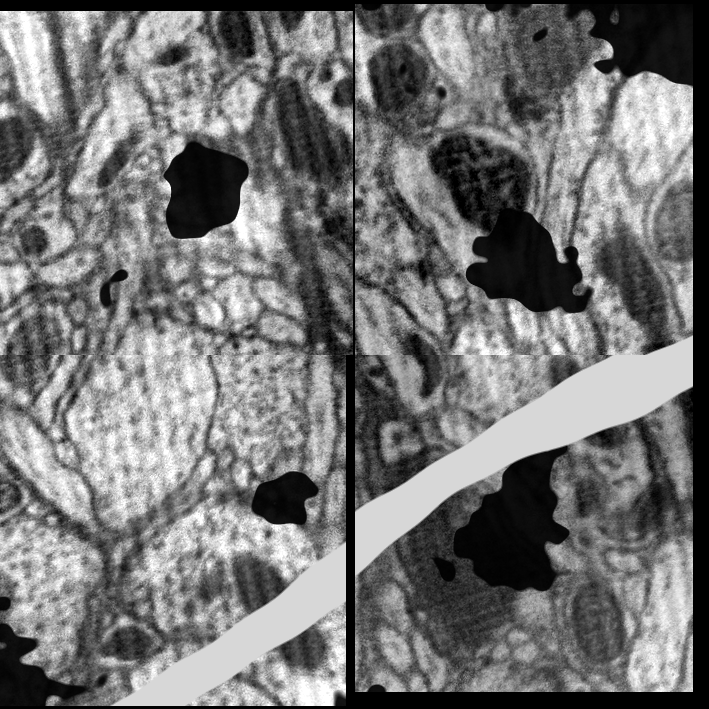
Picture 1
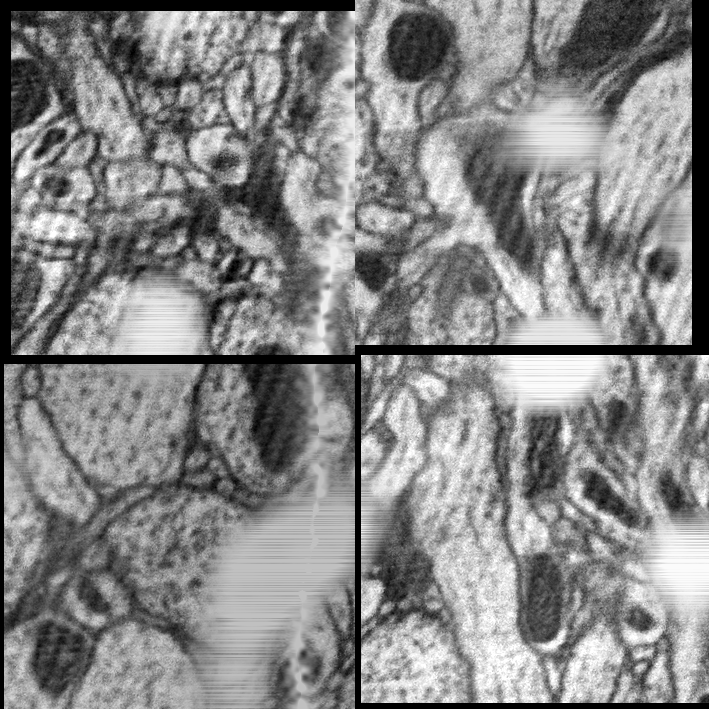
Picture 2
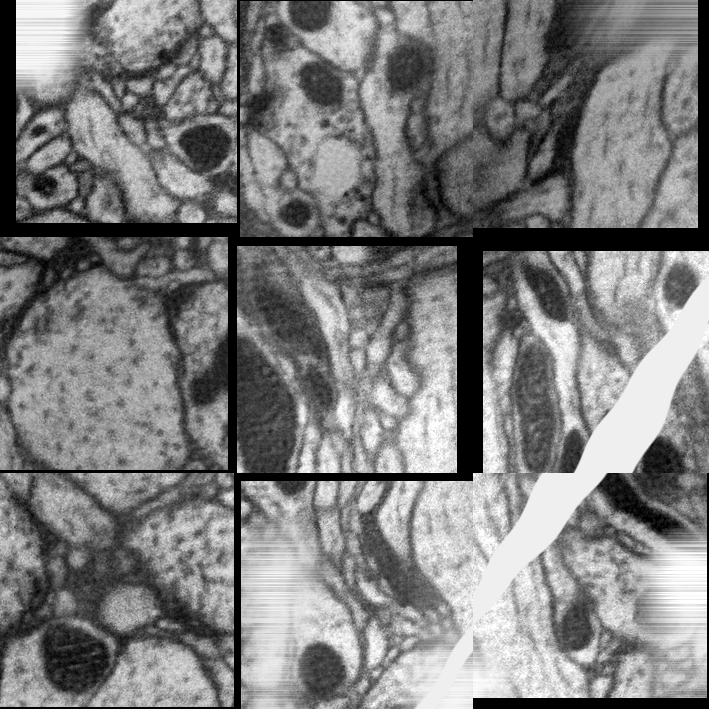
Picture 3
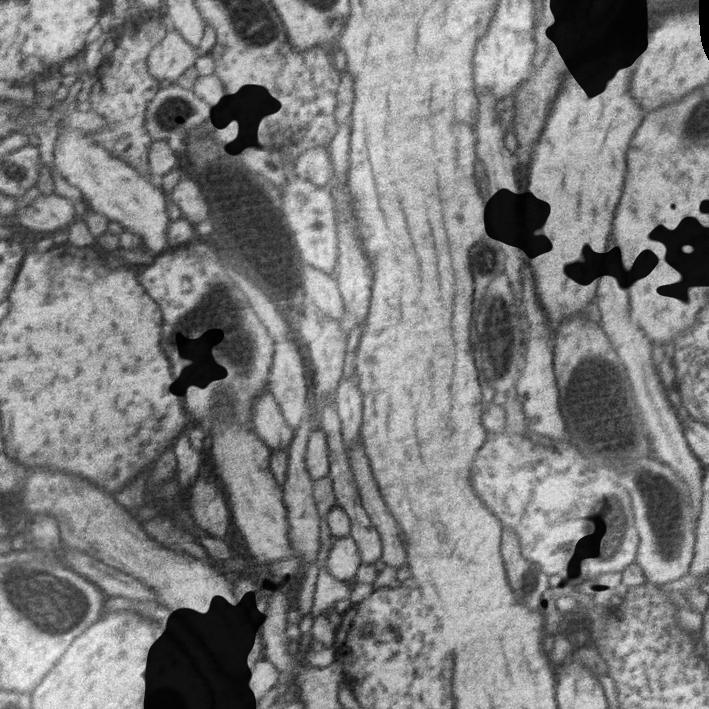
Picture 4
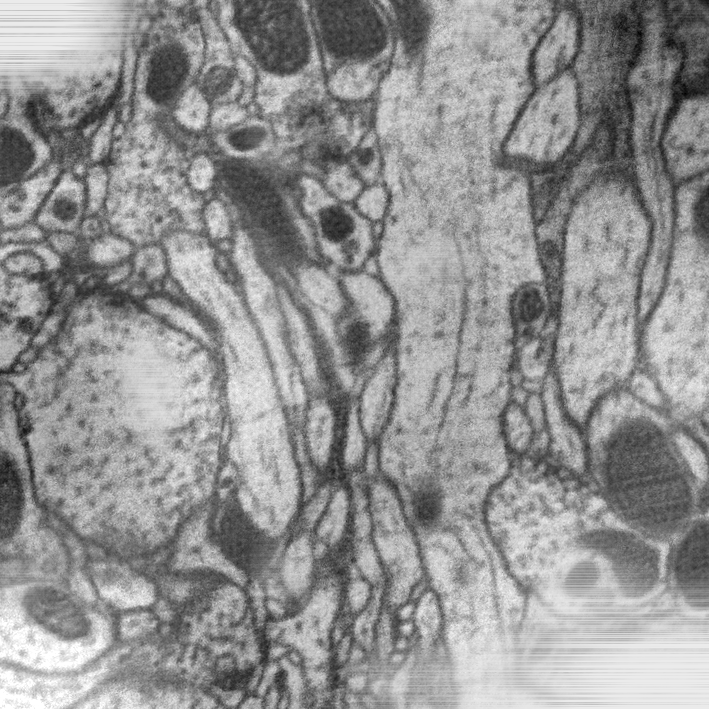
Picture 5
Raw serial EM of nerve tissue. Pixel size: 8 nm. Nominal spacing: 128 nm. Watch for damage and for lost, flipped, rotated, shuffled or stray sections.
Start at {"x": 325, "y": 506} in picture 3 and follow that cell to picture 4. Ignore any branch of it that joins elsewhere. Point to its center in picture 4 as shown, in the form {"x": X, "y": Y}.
{"x": 287, "y": 383}

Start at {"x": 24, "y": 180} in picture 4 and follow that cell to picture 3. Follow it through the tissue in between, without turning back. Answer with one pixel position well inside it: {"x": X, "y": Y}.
{"x": 56, "y": 189}

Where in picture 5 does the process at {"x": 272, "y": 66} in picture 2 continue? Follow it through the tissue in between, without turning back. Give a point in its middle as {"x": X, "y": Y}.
{"x": 192, "y": 111}

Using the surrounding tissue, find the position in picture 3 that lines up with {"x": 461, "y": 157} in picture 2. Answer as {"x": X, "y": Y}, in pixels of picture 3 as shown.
{"x": 463, "y": 174}

